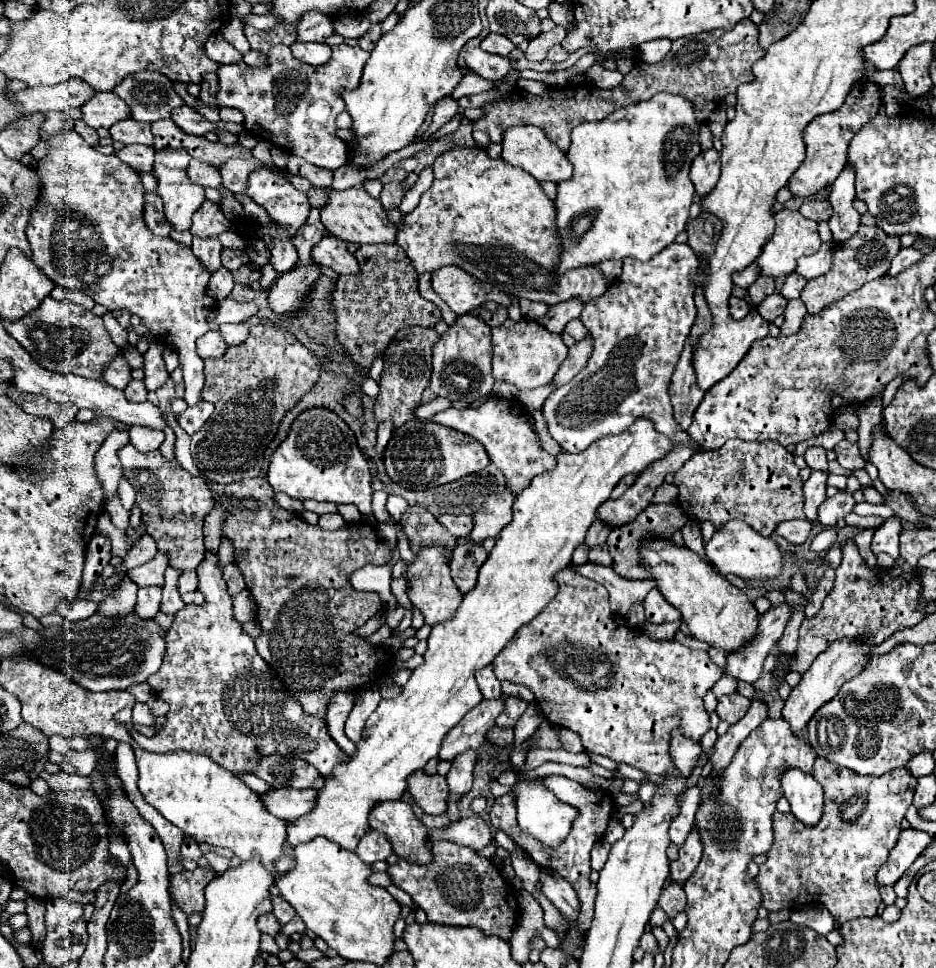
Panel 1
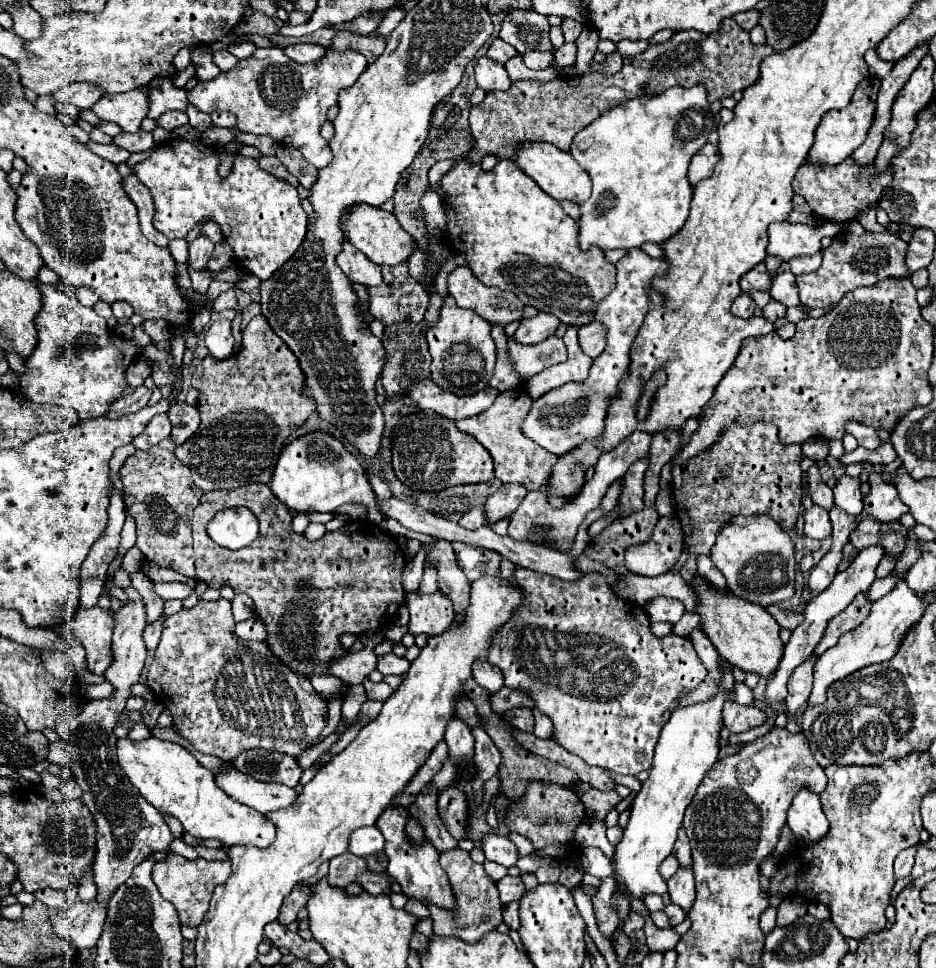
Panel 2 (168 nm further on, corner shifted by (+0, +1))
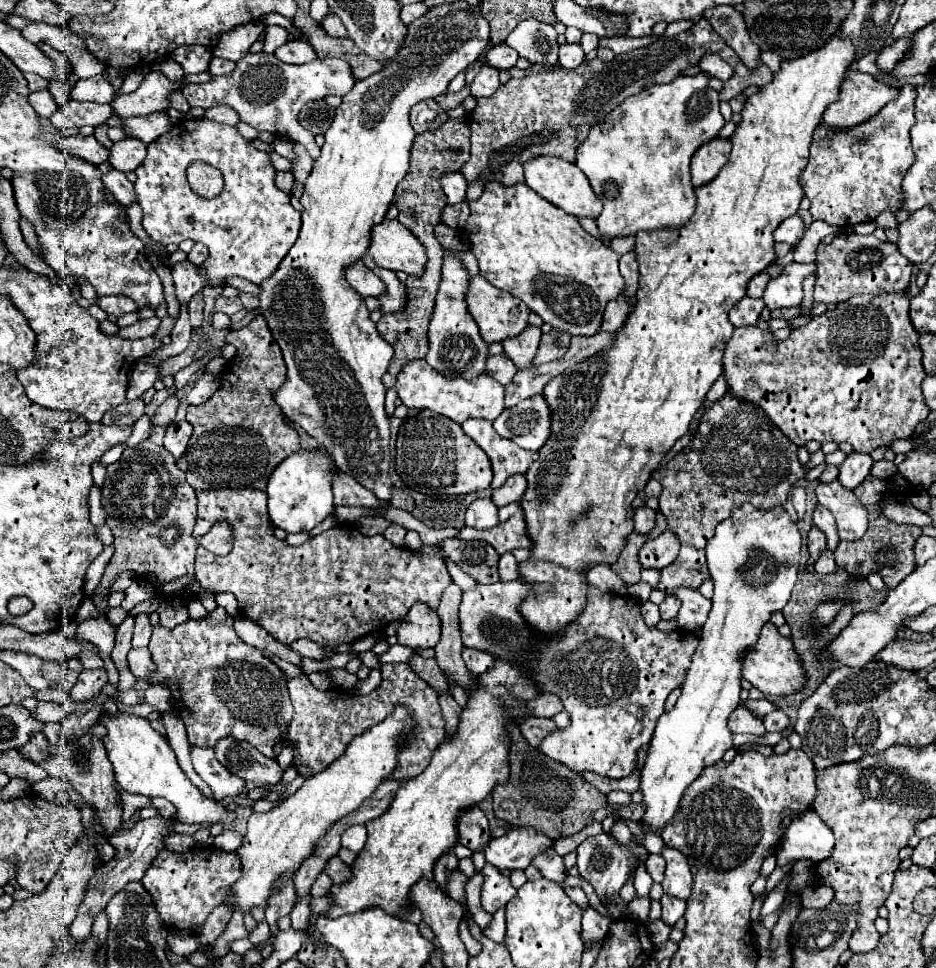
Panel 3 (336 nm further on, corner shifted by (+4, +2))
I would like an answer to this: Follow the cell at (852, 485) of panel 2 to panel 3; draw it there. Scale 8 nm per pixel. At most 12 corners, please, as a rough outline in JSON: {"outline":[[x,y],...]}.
{"outline":[[851,451],[841,463],[839,481],[855,489],[871,471],[867,453]]}

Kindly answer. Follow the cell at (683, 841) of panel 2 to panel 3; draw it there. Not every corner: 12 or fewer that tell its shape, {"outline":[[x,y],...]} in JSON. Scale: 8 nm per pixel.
{"outline":[[665,847],[663,891],[687,899],[693,883],[687,859]]}

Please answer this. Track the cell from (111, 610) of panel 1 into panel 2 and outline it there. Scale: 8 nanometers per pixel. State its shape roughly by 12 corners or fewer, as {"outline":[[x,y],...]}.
{"outline":[[79,608],[71,620],[87,668],[111,664],[113,612]]}

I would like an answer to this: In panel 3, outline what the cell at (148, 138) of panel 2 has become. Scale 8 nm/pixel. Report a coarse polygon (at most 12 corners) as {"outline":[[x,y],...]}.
{"outline":[[123,139],[111,147],[109,163],[129,173],[143,163],[145,143]]}

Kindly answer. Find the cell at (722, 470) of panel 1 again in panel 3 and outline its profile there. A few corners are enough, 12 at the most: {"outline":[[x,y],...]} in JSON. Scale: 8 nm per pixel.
{"outline":[[725,393],[651,475],[681,541],[657,589],[697,591],[731,509],[773,509],[805,469],[765,411]]}

